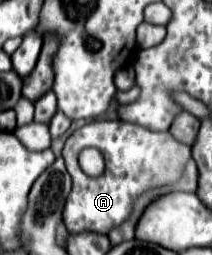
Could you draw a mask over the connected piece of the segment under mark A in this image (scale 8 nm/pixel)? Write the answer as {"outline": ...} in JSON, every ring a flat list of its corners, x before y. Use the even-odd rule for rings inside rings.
{"outline":[[93,121,87,127,77,129,63,147,63,159,67,165,69,175,73,177,73,189,65,203,63,221,69,233,81,231,95,231,95,233,109,233,109,229,121,225,129,213,135,197,147,191,149,187,169,185,175,183,187,159,191,157,191,147,179,143,169,131,157,133,149,131,135,123,125,121],[85,147,101,149,105,157,105,173,101,177,89,177,81,171,77,157,79,151]]}

